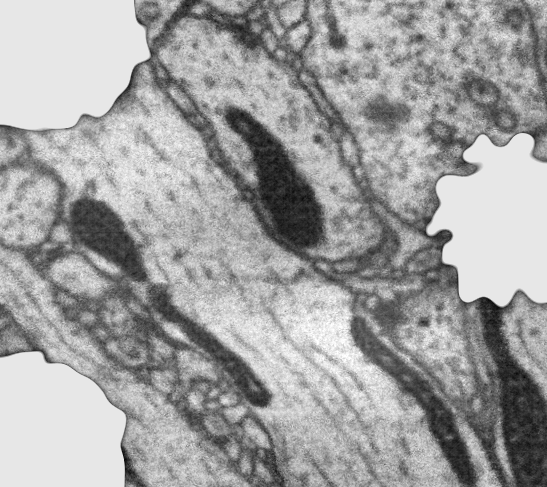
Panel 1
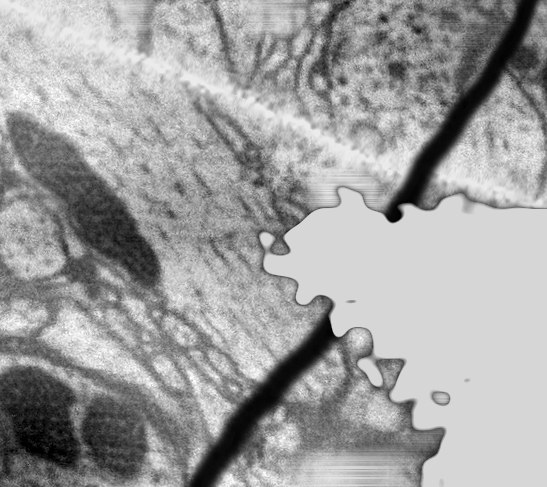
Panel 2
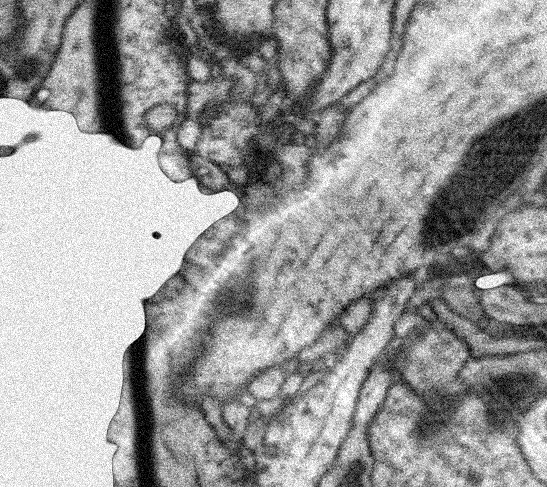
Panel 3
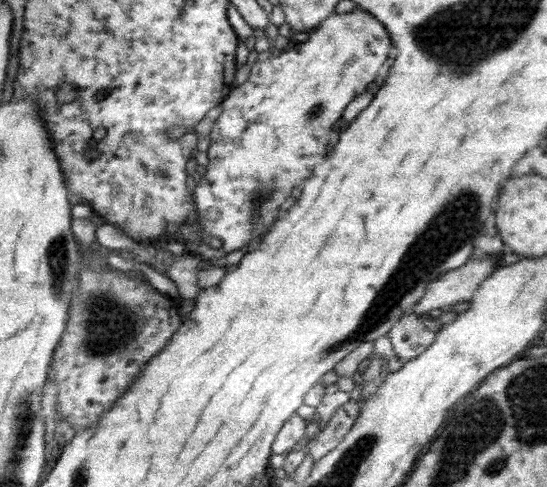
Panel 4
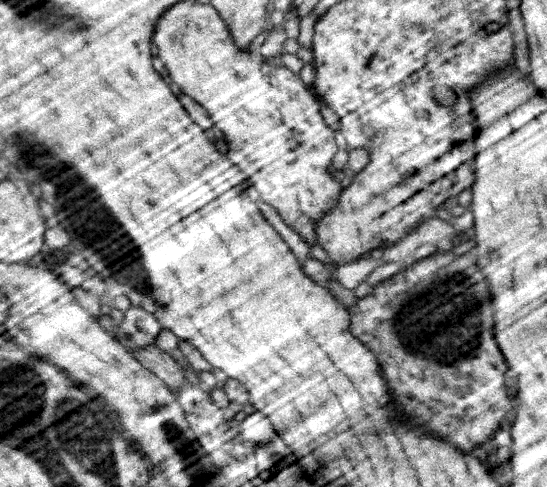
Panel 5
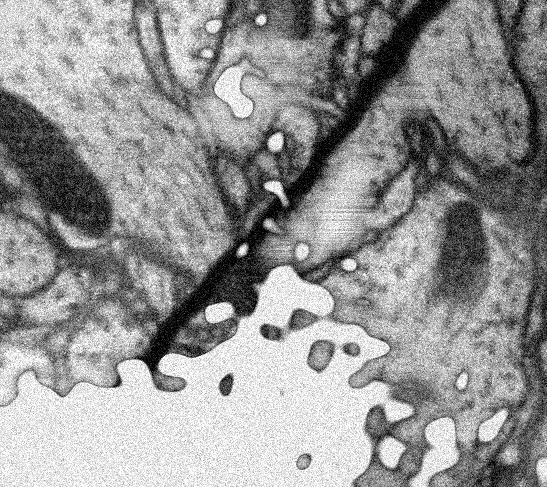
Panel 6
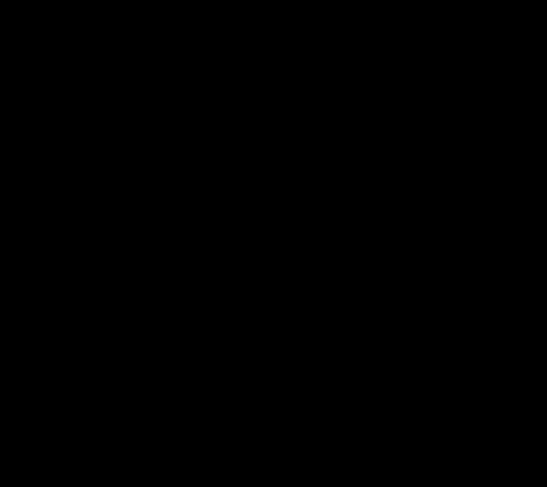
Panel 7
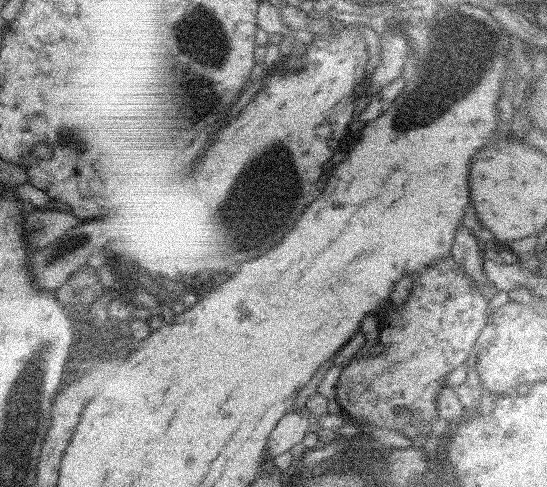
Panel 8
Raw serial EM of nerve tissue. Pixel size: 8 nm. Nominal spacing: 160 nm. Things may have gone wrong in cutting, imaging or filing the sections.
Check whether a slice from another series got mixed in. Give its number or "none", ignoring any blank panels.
none

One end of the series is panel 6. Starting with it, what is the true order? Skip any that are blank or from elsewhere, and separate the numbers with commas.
6, 3, 2, 5, 4, 1, 8

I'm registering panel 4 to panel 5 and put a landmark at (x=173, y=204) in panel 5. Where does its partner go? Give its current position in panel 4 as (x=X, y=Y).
(x=373, y=204)

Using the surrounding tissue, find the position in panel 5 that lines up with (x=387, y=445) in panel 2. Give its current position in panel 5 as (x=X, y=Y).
(x=398, y=455)

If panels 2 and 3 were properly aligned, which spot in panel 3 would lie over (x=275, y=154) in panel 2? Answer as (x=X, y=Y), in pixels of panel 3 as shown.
(x=288, y=130)

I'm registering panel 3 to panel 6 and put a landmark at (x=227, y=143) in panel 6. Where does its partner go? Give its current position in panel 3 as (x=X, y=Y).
(x=327, y=124)

